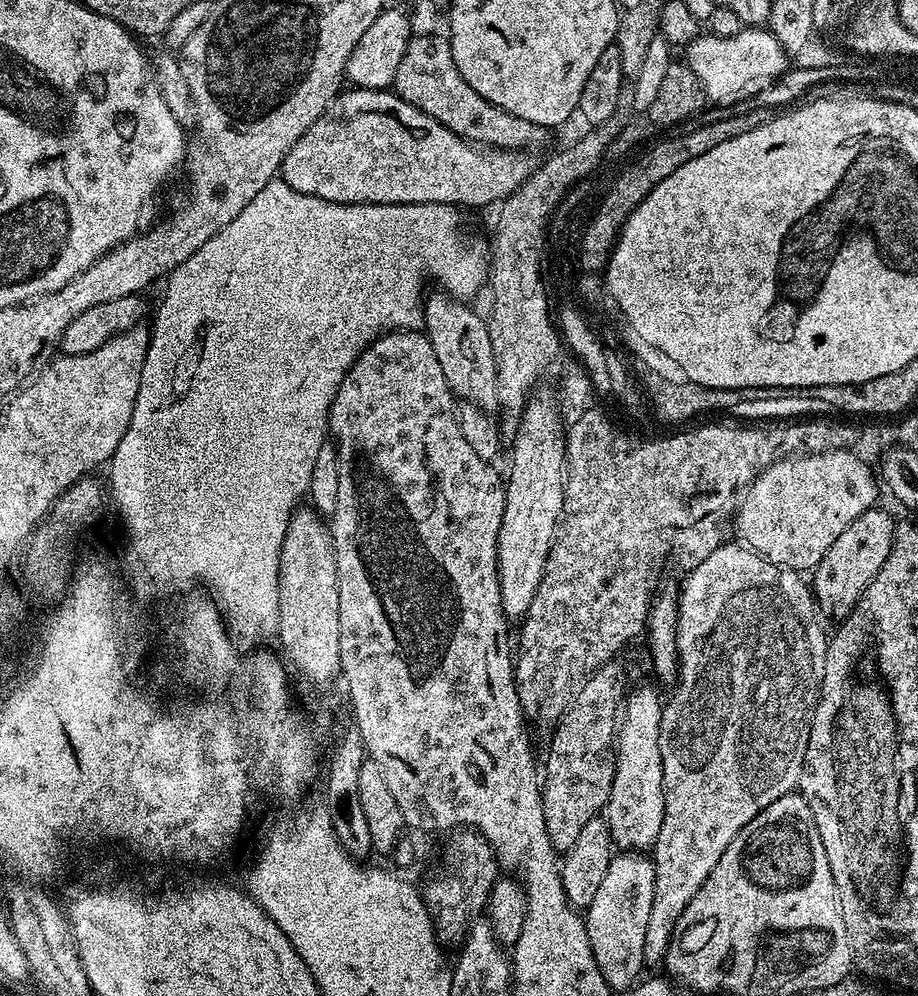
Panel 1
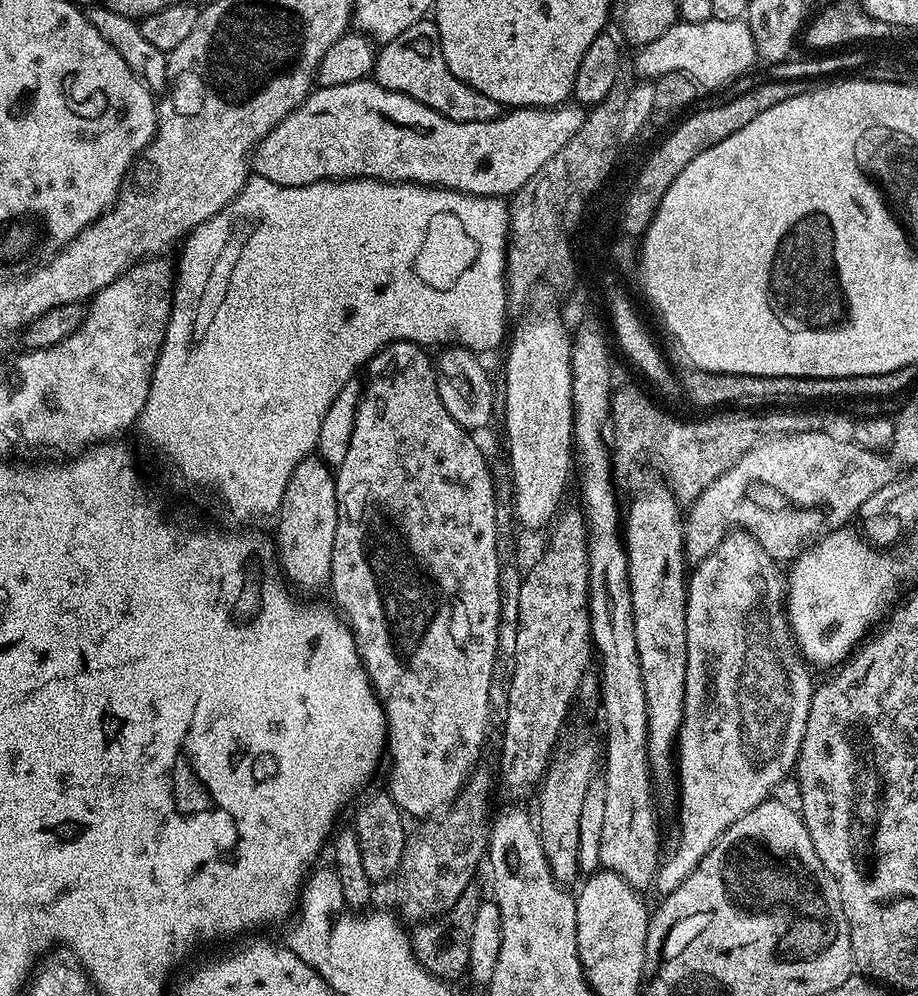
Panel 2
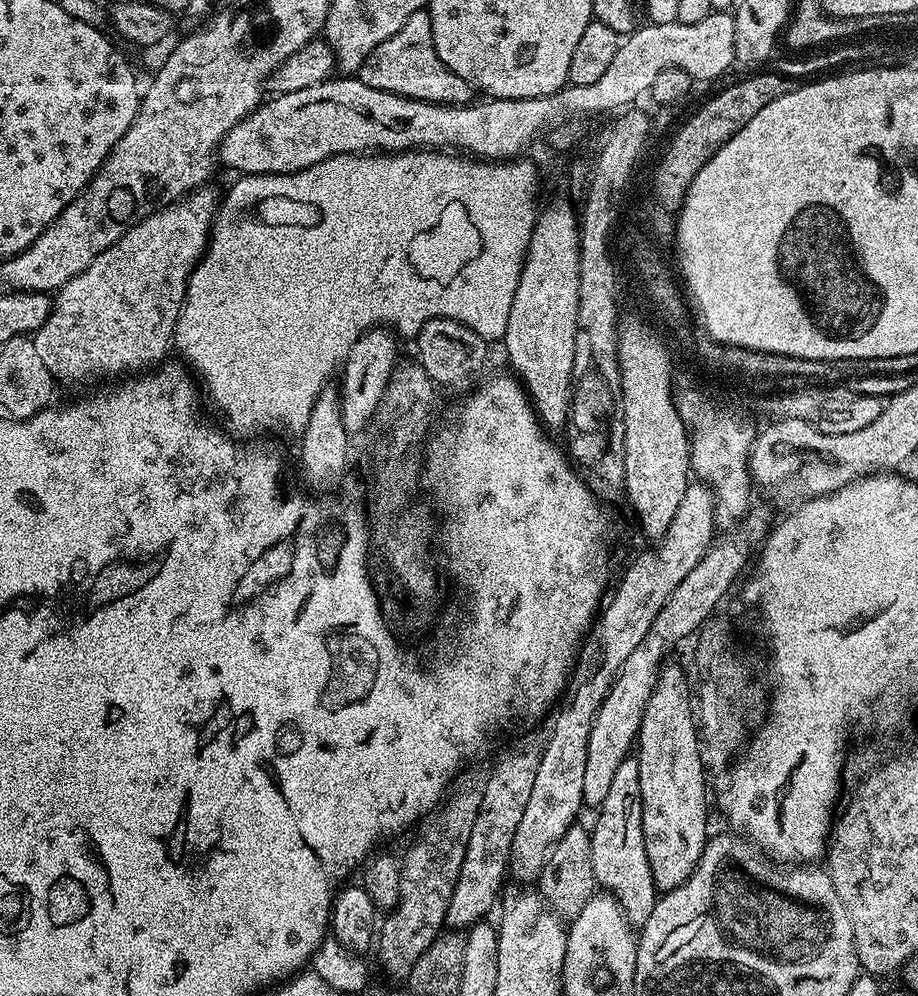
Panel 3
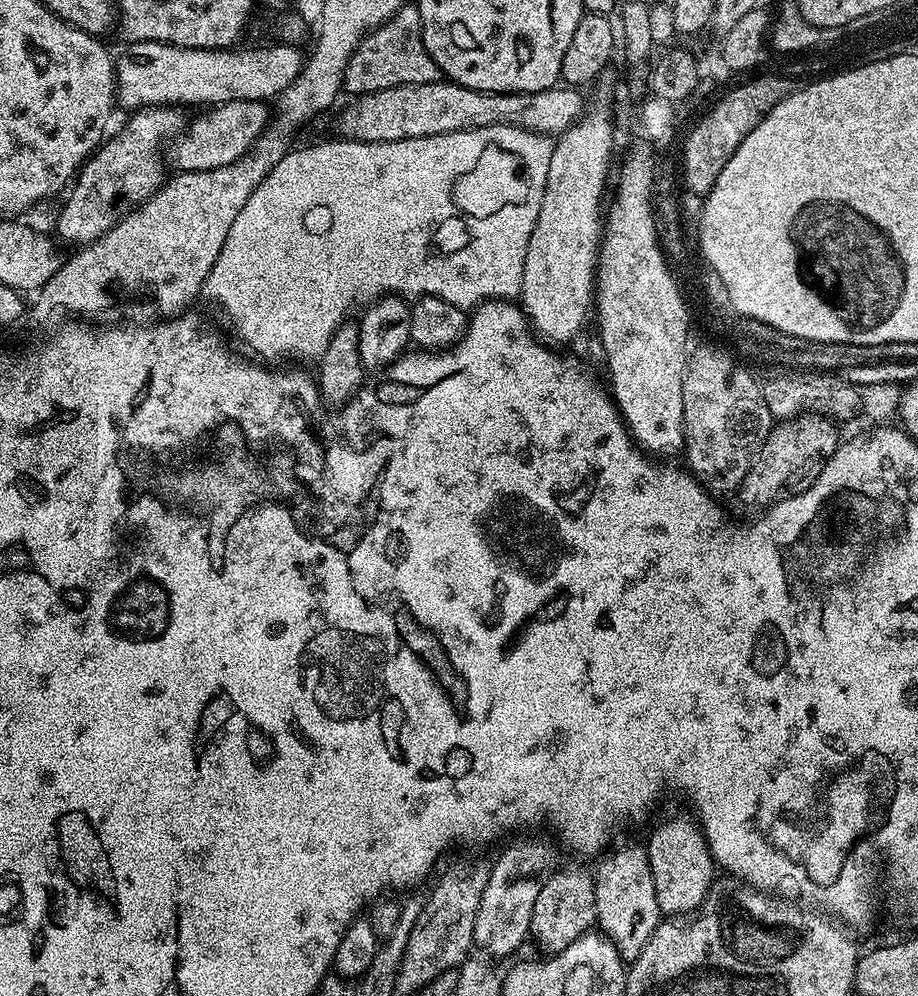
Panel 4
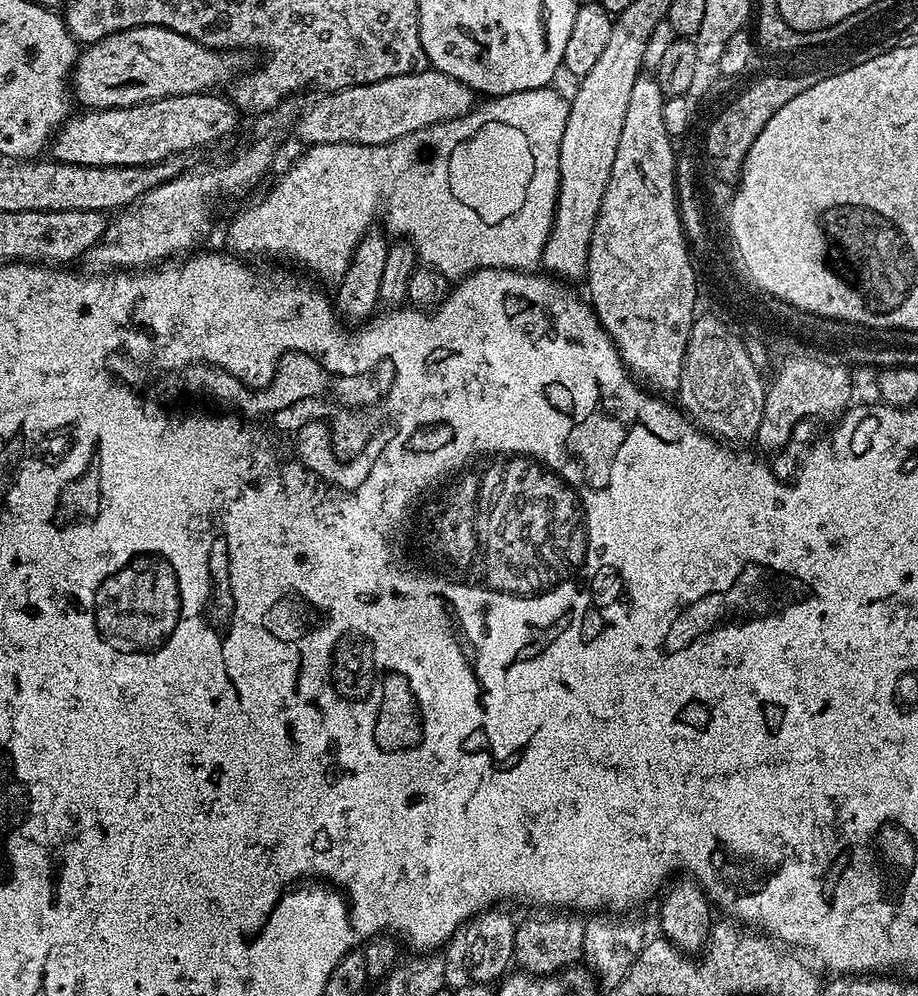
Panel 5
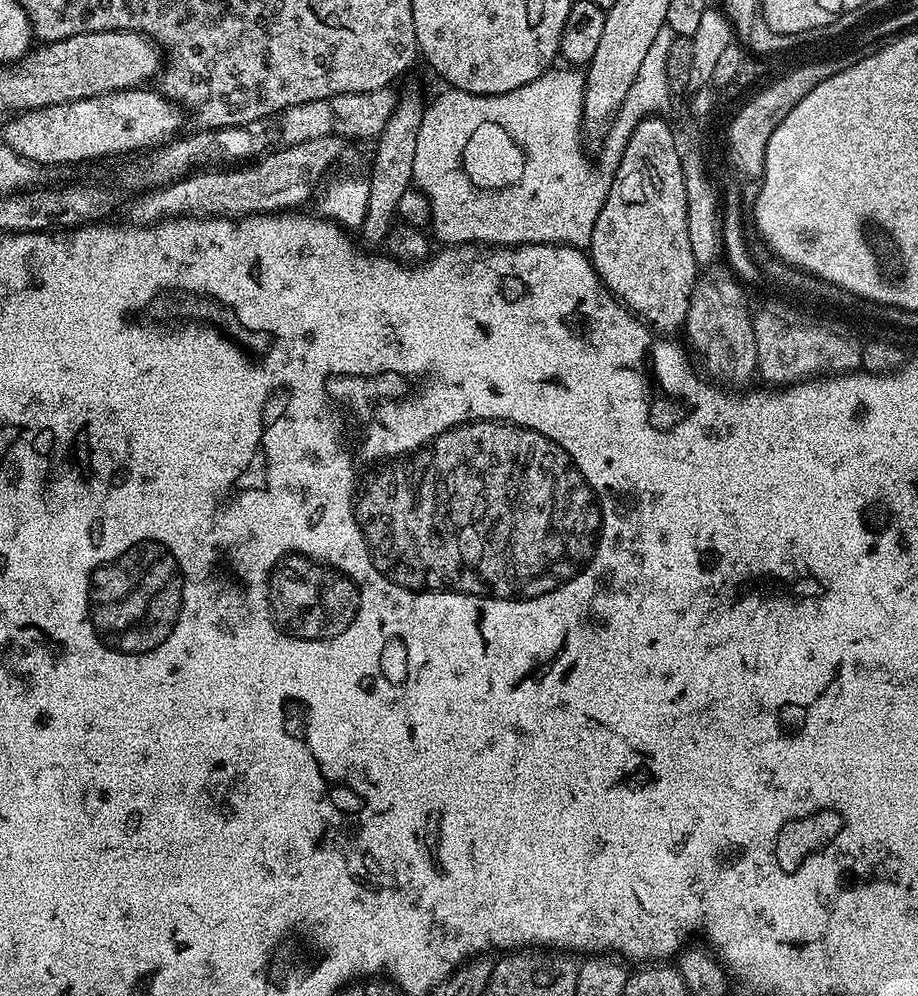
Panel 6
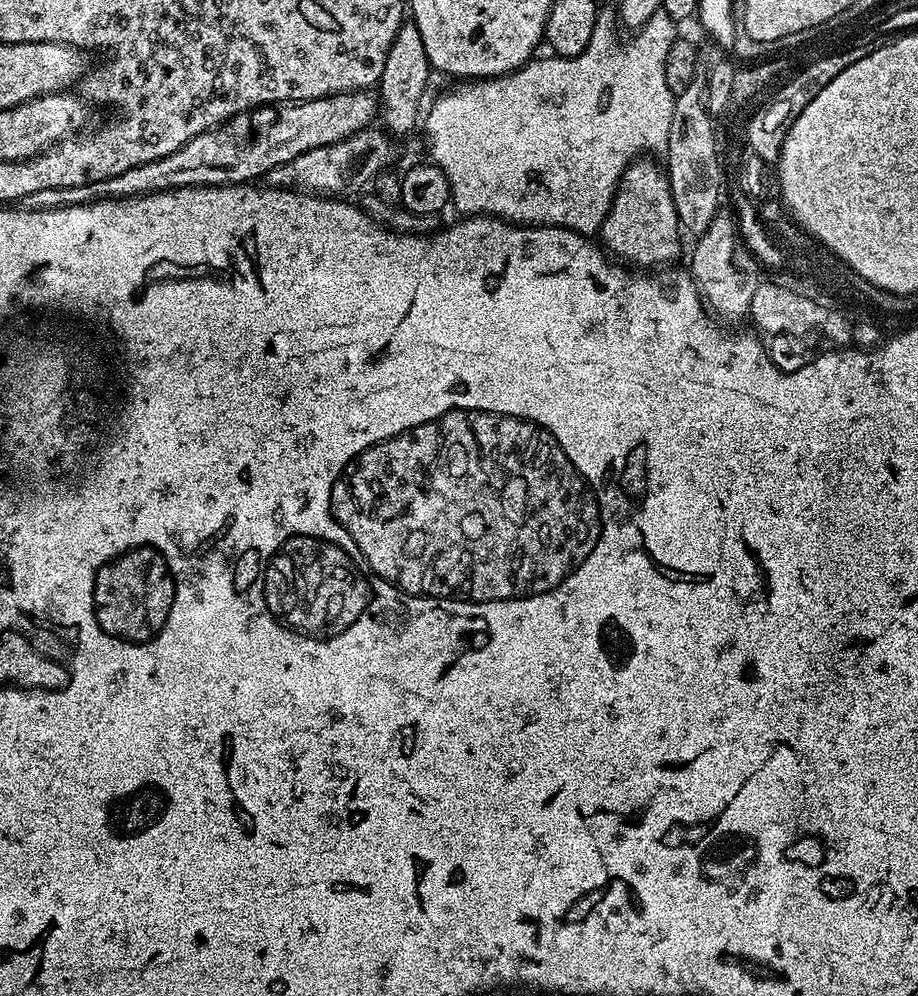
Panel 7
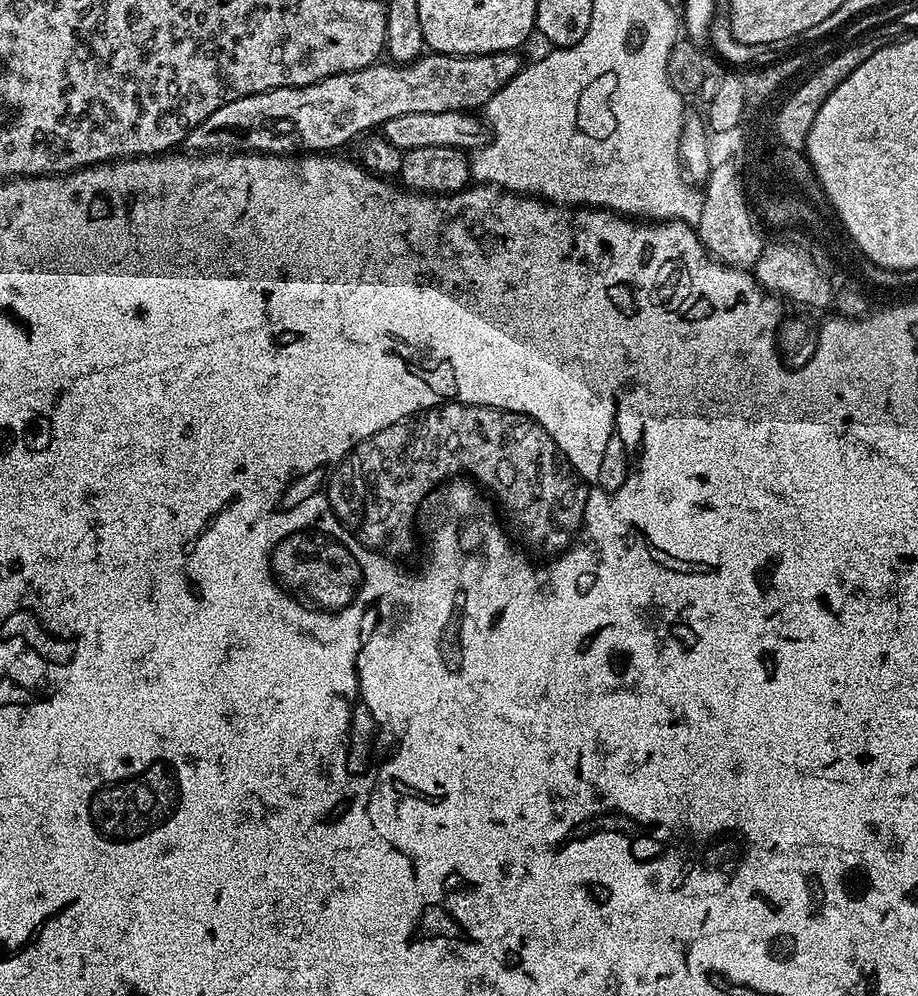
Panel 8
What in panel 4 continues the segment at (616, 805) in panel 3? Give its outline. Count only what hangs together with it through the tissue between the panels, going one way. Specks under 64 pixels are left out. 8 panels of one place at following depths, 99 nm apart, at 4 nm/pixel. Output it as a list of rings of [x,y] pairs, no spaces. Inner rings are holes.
[[[620,844],[616,849],[614,848],[605,851],[599,857],[600,865],[594,868],[596,924],[602,935],[616,947],[621,960],[631,962],[638,958],[638,954],[642,954],[642,946],[650,942],[650,934],[654,934],[654,930],[662,922],[662,913],[658,906],[658,898],[654,895],[654,878],[650,874],[650,862],[645,845]]]

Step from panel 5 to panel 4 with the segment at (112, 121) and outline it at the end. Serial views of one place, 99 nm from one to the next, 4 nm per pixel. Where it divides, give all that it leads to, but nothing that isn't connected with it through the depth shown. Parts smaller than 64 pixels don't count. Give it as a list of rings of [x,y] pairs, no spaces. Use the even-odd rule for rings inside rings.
[[[235,100],[213,107],[205,116],[191,121],[183,134],[171,141],[166,148],[166,164],[176,172],[201,172],[230,166],[238,158],[256,147],[256,139],[270,123],[270,108],[262,100]]]

